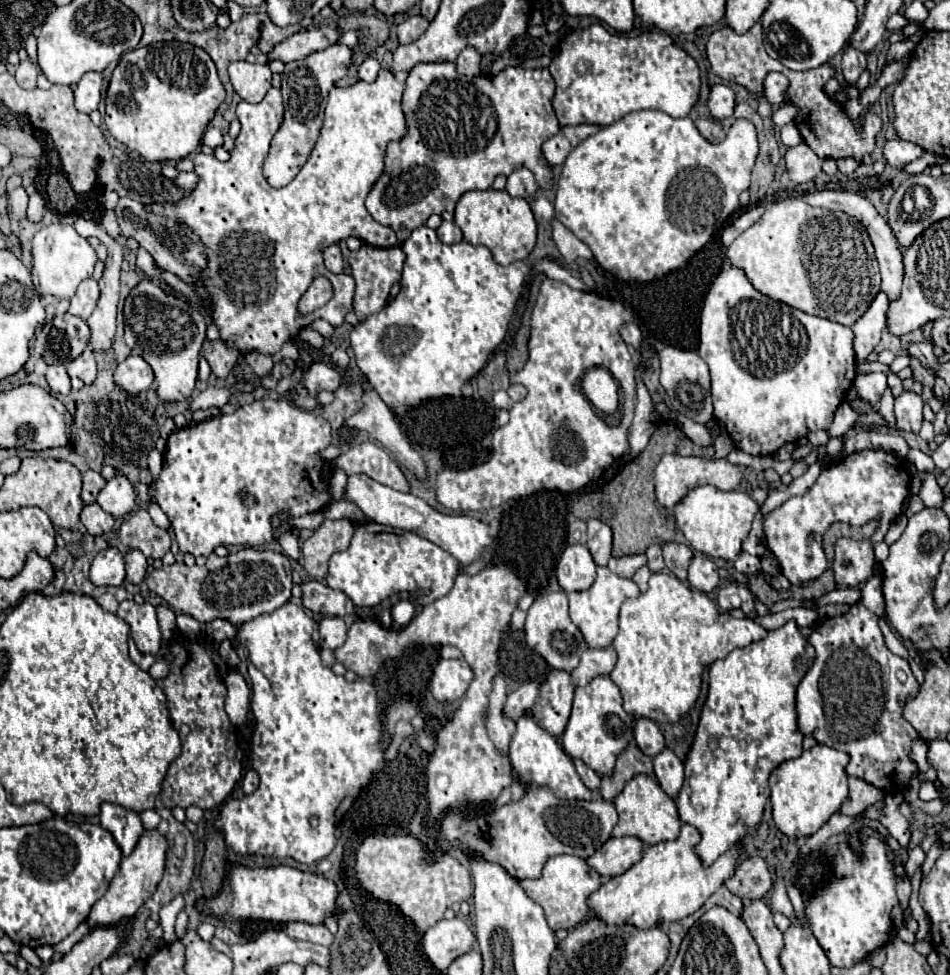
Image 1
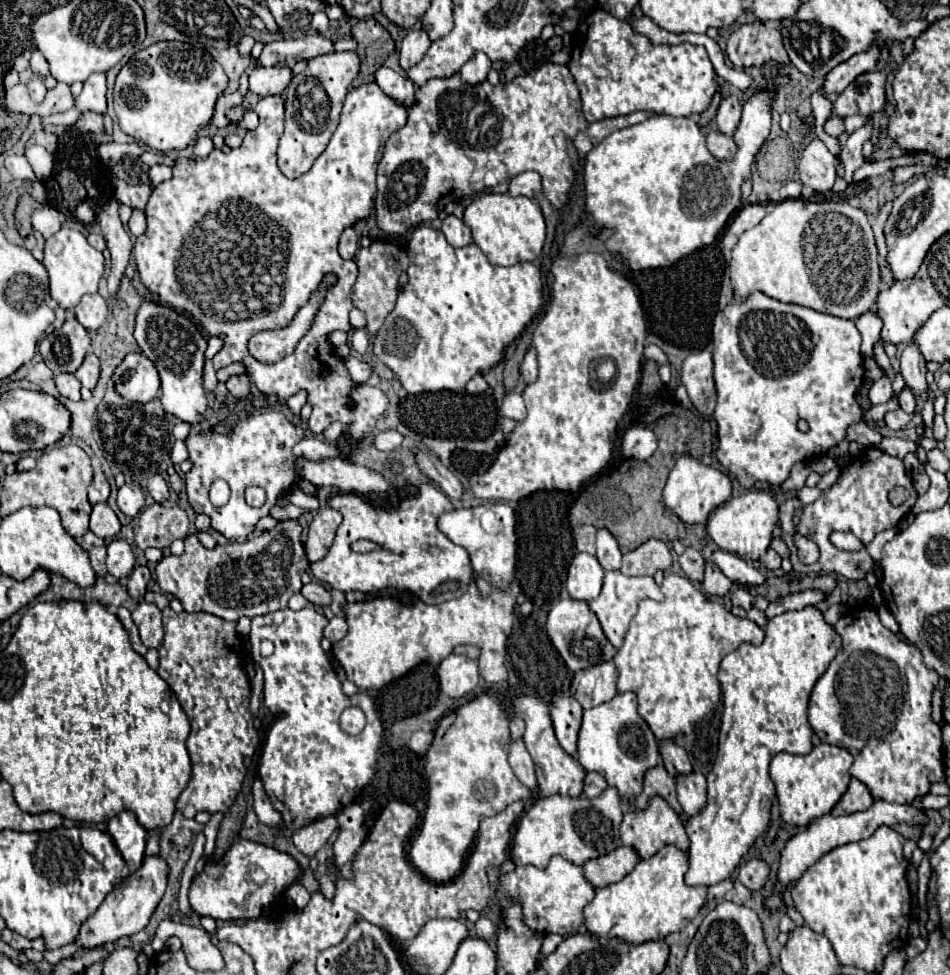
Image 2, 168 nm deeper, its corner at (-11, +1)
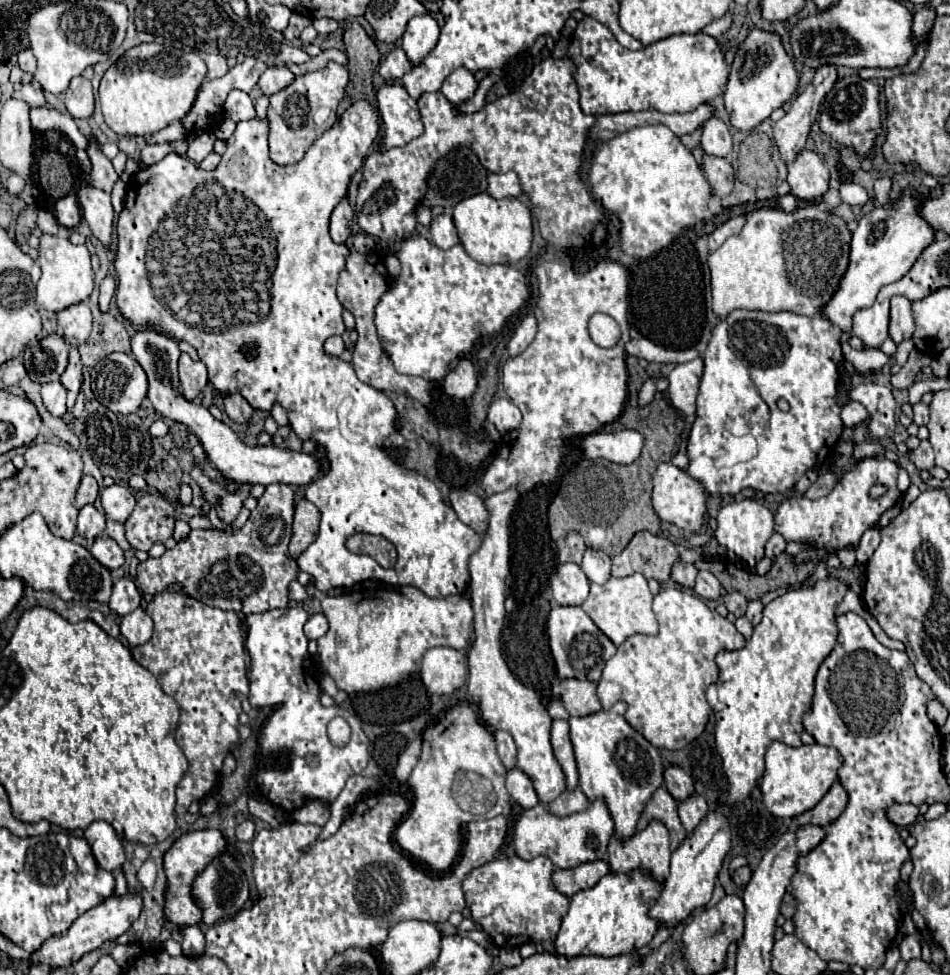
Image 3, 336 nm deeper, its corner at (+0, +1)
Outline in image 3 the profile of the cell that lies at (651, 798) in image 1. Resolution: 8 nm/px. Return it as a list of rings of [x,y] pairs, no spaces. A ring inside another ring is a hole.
[[[654,820],[646,830],[636,832],[626,842],[612,836],[608,844],[608,864],[612,872],[632,872],[642,868],[654,880],[664,882],[670,868],[670,840],[662,822]]]

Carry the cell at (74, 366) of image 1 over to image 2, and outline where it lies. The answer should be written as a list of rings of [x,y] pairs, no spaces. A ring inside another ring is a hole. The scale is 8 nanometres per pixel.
[[[87,354],[83,364],[79,366],[79,370],[75,372],[75,376],[79,378],[79,382],[93,390],[97,386],[97,380],[99,380],[99,374],[101,374],[101,364],[99,364],[99,358],[95,354]]]

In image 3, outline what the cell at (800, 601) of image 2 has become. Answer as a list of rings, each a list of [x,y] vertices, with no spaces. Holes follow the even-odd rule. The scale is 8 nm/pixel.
[[[760,600],[748,602],[748,610],[746,610],[746,618],[750,620],[750,624],[752,624],[752,626],[756,626],[756,624],[760,622],[760,618],[762,618],[762,608],[764,608],[764,604],[762,604]]]

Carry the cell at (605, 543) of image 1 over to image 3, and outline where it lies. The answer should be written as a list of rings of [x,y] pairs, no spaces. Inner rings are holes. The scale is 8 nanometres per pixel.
[[[588,548],[584,552],[582,570],[584,570],[584,574],[588,576],[590,582],[604,584],[610,578],[610,558],[604,552],[600,552],[600,550]]]

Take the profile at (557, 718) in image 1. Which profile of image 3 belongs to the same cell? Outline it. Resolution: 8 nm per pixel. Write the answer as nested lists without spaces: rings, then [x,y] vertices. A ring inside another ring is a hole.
[[[554,720],[552,722],[552,748],[554,756],[560,762],[564,776],[566,776],[566,786],[568,790],[576,790],[578,786],[578,770],[576,770],[576,760],[574,760],[574,748],[568,736],[568,722],[566,720]]]

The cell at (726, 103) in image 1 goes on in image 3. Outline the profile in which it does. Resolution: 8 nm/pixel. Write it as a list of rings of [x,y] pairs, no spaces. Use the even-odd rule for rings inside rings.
[[[712,116],[704,126],[702,126],[702,150],[704,154],[710,156],[720,156],[726,158],[732,154],[732,134],[728,130],[728,126]]]

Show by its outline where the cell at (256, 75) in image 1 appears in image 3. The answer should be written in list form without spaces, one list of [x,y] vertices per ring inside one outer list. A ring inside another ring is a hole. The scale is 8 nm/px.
[[[270,66],[270,68],[260,76],[258,86],[262,88],[262,92],[264,92],[266,96],[270,96],[270,94],[276,94],[278,90],[286,88],[288,84],[292,84],[294,78],[296,78],[296,76],[294,76],[286,66]]]

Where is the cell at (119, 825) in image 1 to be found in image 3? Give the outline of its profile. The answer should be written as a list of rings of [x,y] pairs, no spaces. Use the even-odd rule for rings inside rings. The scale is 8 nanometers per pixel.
[[[102,820],[92,822],[84,830],[84,840],[90,844],[94,860],[100,868],[112,872],[124,864],[126,854],[124,854],[122,840],[118,838],[118,834],[108,822],[102,822]]]

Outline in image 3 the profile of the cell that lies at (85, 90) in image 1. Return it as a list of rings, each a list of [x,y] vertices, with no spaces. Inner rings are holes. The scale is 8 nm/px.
[[[84,76],[72,78],[66,94],[64,94],[66,110],[72,114],[72,118],[88,118],[94,112],[94,94],[92,84]]]

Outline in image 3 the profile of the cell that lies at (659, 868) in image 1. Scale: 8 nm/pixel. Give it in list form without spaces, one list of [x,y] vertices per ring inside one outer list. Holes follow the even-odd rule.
[[[634,870],[628,874],[610,872],[594,888],[576,892],[554,938],[554,954],[568,958],[582,954],[612,958],[646,946],[658,932],[658,922],[648,916],[648,910],[658,900],[660,890],[660,882]]]

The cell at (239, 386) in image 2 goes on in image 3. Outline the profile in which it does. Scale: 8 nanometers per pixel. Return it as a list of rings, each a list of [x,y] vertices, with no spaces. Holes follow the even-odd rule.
[[[230,394],[224,398],[224,408],[226,408],[226,414],[232,422],[238,422],[238,424],[246,424],[252,414],[254,414],[254,408],[240,396],[240,394]]]

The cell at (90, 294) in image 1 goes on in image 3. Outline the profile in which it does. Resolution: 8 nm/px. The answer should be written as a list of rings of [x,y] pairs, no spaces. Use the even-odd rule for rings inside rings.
[[[80,302],[58,312],[58,330],[62,330],[66,344],[72,346],[84,344],[92,330],[92,314],[88,304]]]

